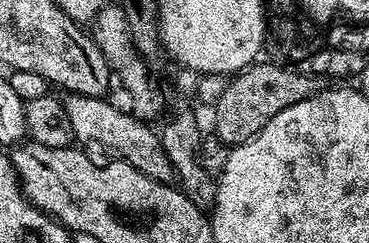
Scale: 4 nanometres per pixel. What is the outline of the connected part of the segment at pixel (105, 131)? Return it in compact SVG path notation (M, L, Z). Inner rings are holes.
M81 93L71 94L64 101L66 115L70 115L70 127L72 136L77 142L89 141L92 145L101 145L104 149L109 149L109 154L115 155L119 160L130 163L142 175L148 175L155 181L171 182L174 174L172 164L162 147L157 130L151 129L151 124L145 123L141 118L131 112L119 109L116 105L111 105L108 99L98 97L83 97Z

